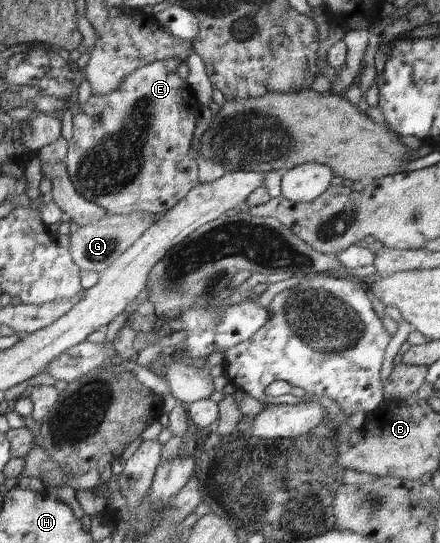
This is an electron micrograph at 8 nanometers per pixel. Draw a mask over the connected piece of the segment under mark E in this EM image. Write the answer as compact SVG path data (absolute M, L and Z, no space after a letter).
M170 58L154 61L146 66L139 67L133 73L125 77L123 83L117 86L113 91L107 94L91 94L89 99L83 105L74 105L72 110L73 117L73 136L68 142L67 155L67 173L75 186L75 189L101 207L108 213L117 213L117 215L127 215L127 213L159 213L165 209L171 209L179 200L183 199L193 187L200 183L198 178L197 157L190 158L188 153L191 149L193 131L195 131L195 118L199 114L202 106L198 103L191 86L185 82L178 74L177 67L183 60Z

